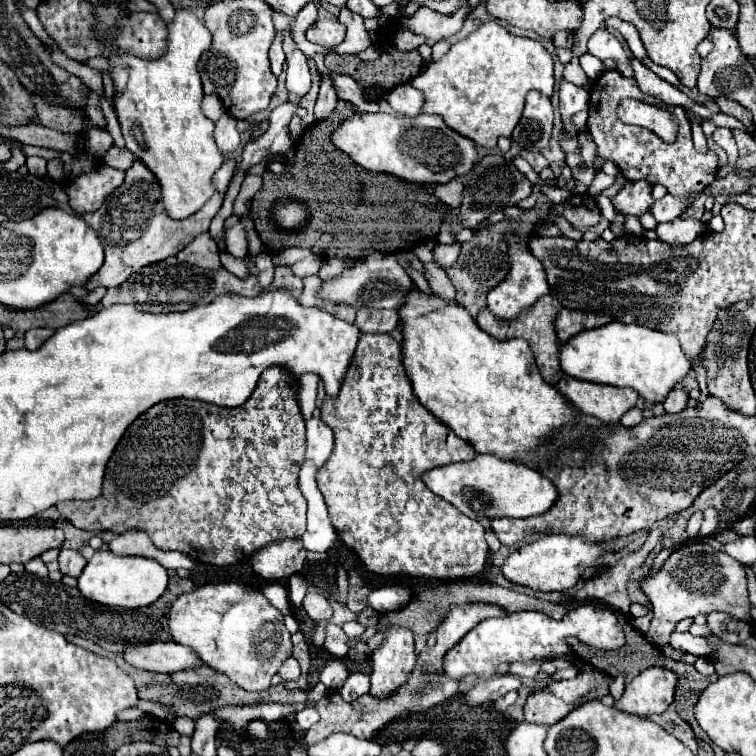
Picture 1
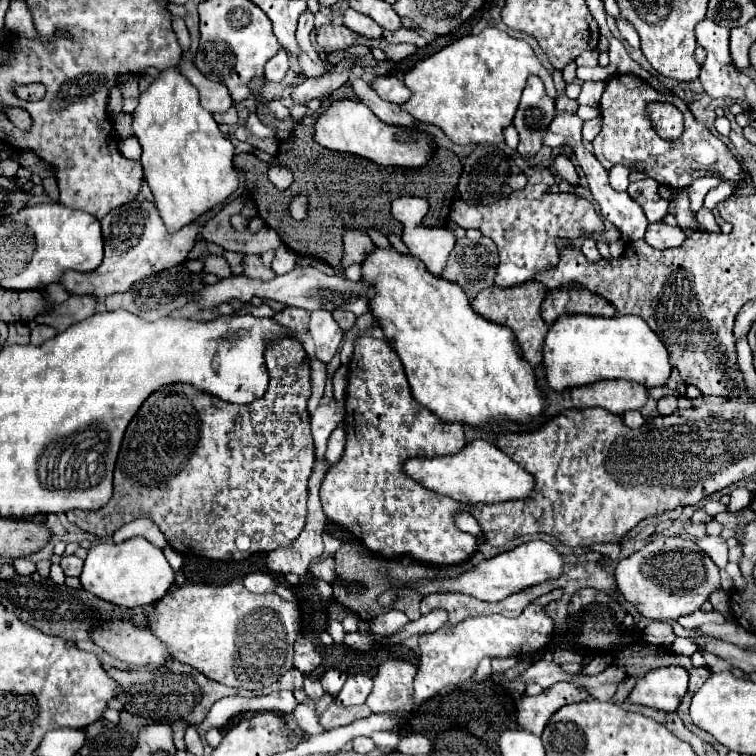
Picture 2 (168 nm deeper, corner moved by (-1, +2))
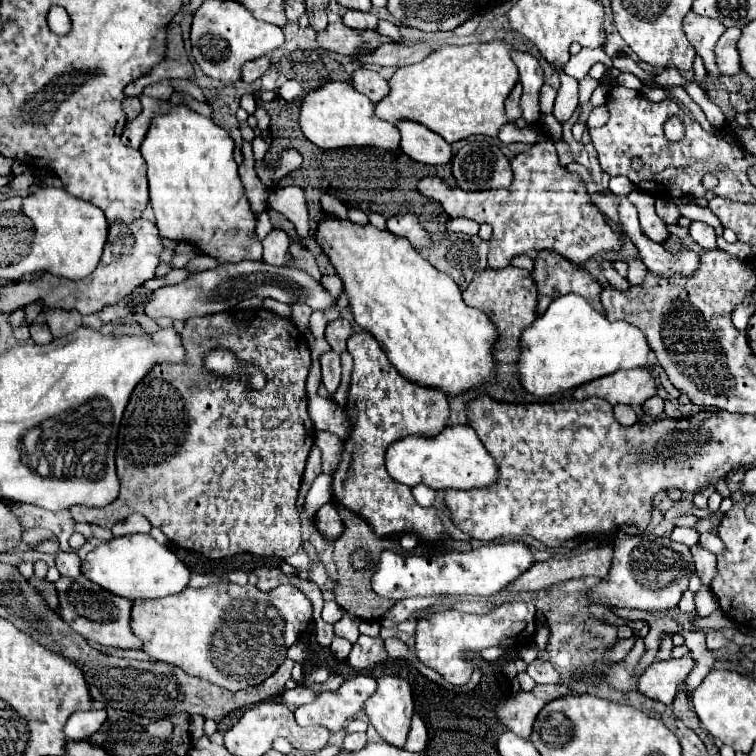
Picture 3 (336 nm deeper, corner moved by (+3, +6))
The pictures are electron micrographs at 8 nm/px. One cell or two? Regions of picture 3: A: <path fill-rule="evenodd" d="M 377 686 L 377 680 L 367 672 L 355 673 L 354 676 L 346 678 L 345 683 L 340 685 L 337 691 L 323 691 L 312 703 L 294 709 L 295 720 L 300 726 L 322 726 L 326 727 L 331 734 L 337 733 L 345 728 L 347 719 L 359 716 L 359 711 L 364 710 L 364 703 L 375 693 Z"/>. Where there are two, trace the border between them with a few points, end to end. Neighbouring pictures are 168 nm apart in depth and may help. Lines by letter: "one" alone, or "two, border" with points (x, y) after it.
A: one

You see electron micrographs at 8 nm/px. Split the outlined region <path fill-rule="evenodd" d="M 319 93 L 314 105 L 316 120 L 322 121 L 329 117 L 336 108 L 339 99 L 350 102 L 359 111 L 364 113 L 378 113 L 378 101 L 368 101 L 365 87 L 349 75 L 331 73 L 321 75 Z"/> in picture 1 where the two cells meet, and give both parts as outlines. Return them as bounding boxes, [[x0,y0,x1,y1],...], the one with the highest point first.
[[330,73,380,113],[313,74,339,121]]

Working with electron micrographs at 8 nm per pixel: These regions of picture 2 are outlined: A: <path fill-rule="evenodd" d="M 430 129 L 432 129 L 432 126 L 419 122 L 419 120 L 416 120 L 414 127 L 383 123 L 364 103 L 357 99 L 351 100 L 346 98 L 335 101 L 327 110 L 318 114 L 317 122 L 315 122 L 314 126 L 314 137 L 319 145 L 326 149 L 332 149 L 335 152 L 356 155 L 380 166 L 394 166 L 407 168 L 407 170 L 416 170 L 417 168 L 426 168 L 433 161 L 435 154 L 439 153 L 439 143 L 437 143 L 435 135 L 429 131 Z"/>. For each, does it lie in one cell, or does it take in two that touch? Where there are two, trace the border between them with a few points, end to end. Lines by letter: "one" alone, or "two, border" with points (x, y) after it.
A: one

